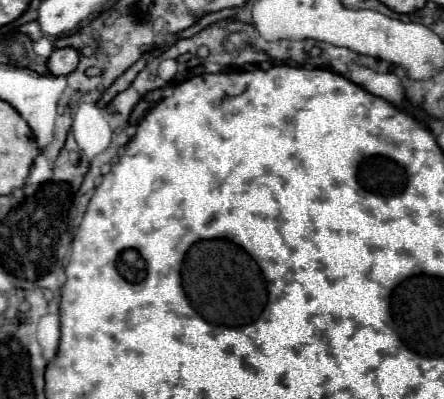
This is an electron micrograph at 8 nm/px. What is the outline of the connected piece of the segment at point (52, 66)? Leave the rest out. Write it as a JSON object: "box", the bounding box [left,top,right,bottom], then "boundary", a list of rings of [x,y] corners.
{"box":[49,48,79,76],"boundary":[[[57,48],[49,56],[49,70],[55,76],[67,76],[79,64],[79,52],[75,48]]]}

